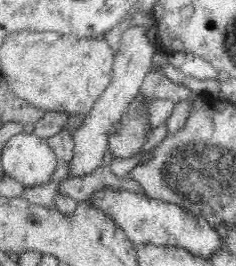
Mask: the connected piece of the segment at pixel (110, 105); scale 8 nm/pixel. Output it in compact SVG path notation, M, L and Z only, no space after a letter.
M129 26L123 32L117 54L114 56L112 79L109 86L103 91L101 97L90 111L83 117L82 125L77 128L72 139L74 140L74 155L71 159L70 172L75 176L83 176L93 172L97 166L108 160L107 132L113 122L120 120L127 112L130 104L140 95L139 88L143 78L150 71L153 54L157 48L150 44L145 26Z

